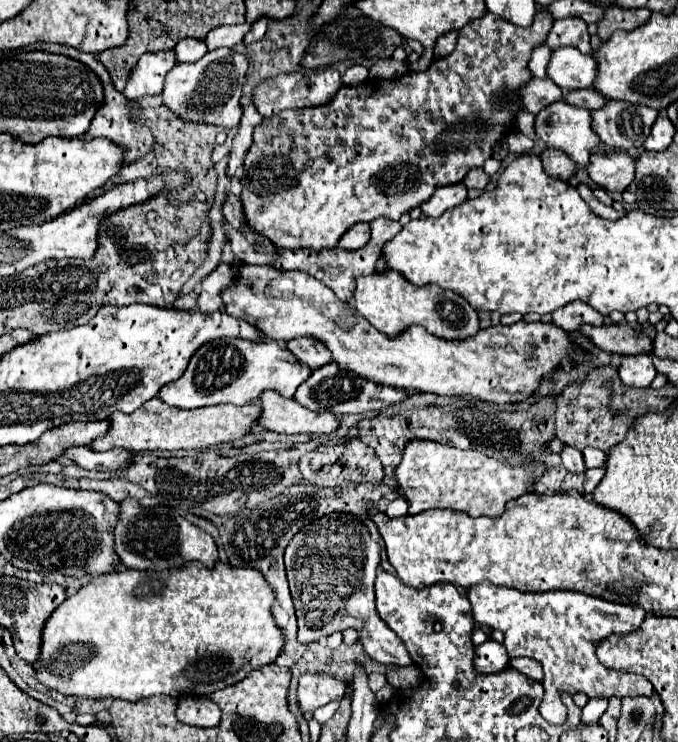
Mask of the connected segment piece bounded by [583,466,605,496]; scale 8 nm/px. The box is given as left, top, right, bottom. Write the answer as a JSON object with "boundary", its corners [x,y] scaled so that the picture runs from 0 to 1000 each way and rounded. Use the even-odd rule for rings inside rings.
{"boundary":[[[892,628],[869,631],[869,633],[863,636],[863,663],[860,663],[863,668],[872,668],[872,663],[878,660],[878,655],[886,650],[889,639],[892,639]]]}

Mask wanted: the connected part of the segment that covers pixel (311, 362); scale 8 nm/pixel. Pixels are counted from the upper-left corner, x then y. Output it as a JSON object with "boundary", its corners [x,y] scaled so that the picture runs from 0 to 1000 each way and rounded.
{"boundary":[[[447,453],[447,456],[426,458],[423,472],[429,472],[429,477],[435,477],[435,482],[441,482],[441,488],[453,491],[459,499],[473,496],[476,491],[482,491],[488,485],[488,474],[465,456]]]}

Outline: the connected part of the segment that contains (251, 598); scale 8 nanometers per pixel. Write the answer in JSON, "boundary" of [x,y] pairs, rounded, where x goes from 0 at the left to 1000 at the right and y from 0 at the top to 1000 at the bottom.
{"boundary":[[[273,757],[270,765],[243,768],[243,771],[226,771],[226,768],[181,768],[181,771],[164,771],[152,776],[140,776],[128,790],[122,790],[114,801],[102,803],[69,836],[69,844],[63,846],[63,873],[60,887],[52,900],[55,916],[66,927],[78,927],[93,938],[122,938],[122,941],[181,941],[181,943],[205,943],[217,938],[252,938],[252,935],[288,935],[288,938],[308,938],[317,930],[344,925],[364,914],[373,903],[382,903],[388,898],[397,898],[409,889],[420,871],[420,854],[406,841],[400,817],[406,811],[406,798],[394,790],[394,782],[388,782],[388,774],[379,768],[350,765],[338,763],[332,757],[320,757],[314,765],[302,765],[294,757]]]}

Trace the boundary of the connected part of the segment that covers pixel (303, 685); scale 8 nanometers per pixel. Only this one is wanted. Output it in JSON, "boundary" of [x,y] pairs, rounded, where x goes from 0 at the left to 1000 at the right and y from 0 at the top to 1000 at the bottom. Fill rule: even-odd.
{"boundary":[[[450,908],[444,914],[438,941],[441,941],[441,954],[447,960],[468,957],[468,908]]]}

